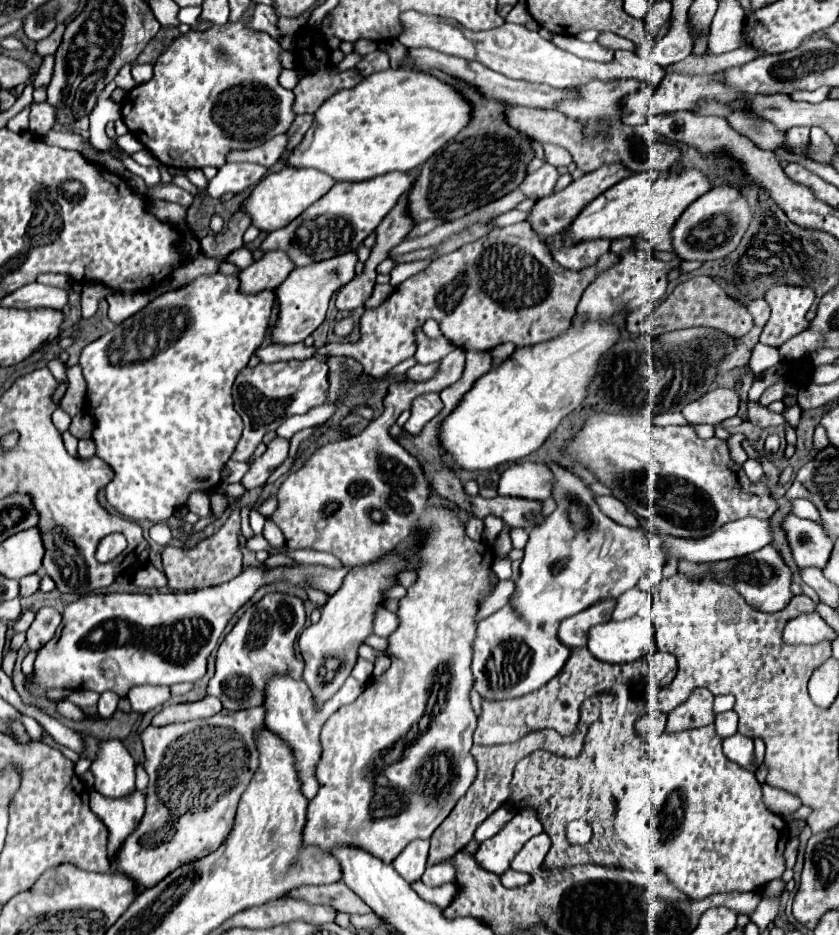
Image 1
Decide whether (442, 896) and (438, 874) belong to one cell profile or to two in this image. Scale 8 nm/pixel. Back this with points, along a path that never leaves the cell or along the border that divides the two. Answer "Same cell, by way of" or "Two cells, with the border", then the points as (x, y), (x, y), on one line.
Two cells, with the border (421, 880), (426, 886), (429, 886), (430, 888), (440, 887), (442, 886), (442, 884), (453, 882)

